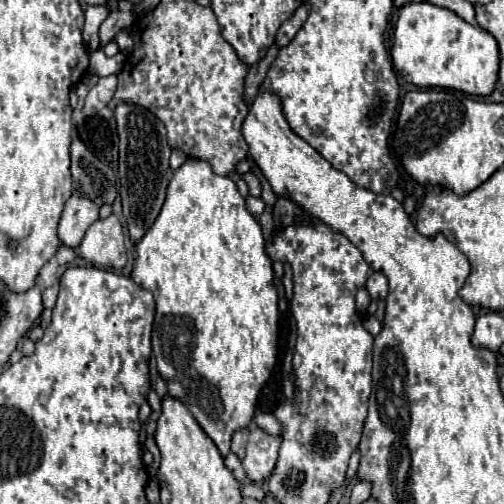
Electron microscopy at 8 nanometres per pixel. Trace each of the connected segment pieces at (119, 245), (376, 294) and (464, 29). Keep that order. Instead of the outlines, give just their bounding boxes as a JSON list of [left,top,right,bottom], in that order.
[[77,216,127,270],[365,272,387,300],[390,2,499,96]]

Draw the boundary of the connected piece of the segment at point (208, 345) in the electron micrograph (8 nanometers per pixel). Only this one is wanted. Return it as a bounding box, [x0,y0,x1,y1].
[131,158,279,458]

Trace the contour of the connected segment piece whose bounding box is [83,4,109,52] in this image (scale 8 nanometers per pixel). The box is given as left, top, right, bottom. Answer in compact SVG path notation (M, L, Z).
M93 6L93 8L87 8L85 10L85 28L83 28L83 40L87 44L87 48L91 52L95 52L99 48L99 40L97 40L97 34L99 34L99 26L101 22L109 16L109 6Z

